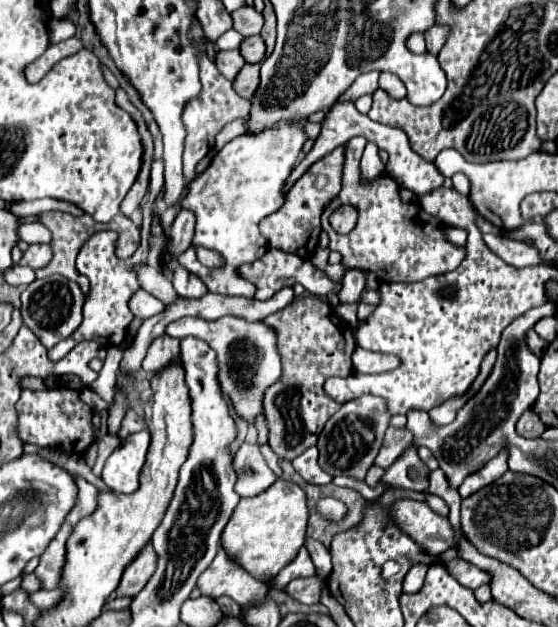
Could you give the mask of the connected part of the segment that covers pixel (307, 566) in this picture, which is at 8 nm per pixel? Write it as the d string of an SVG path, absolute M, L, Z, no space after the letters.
M301 548L297 558L291 564L287 564L275 576L275 582L269 586L269 590L283 590L291 580L295 580L295 578L311 578L311 576L317 576L317 572L313 570L313 562L309 558L307 548Z

